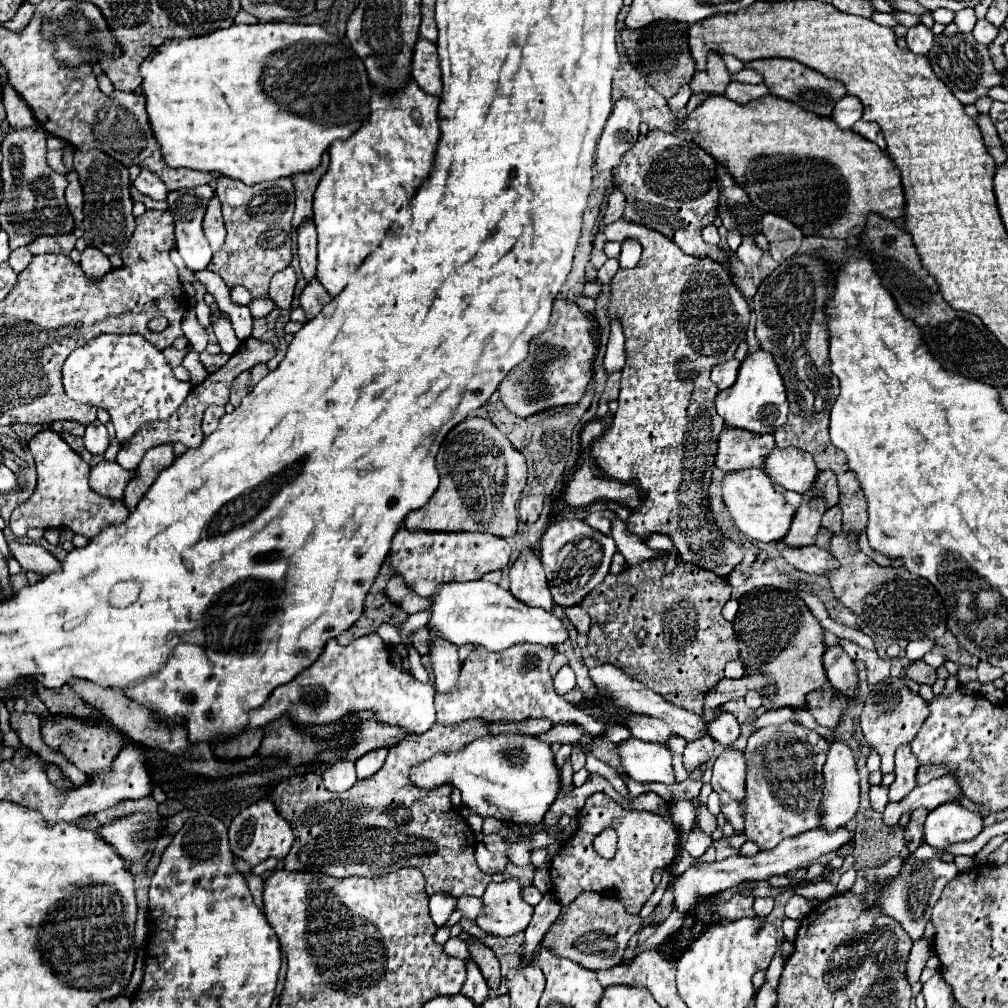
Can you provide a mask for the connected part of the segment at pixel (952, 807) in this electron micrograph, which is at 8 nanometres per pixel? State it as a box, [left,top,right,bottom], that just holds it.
[923,800,983,848]

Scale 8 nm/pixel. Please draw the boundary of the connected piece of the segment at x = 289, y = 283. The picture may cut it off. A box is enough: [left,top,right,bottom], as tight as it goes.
[269,266,295,310]

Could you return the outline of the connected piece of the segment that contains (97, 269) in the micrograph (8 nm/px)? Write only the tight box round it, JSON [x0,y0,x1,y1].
[81,246,111,276]

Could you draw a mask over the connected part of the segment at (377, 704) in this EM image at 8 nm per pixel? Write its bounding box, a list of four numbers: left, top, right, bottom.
[245,634,435,734]

